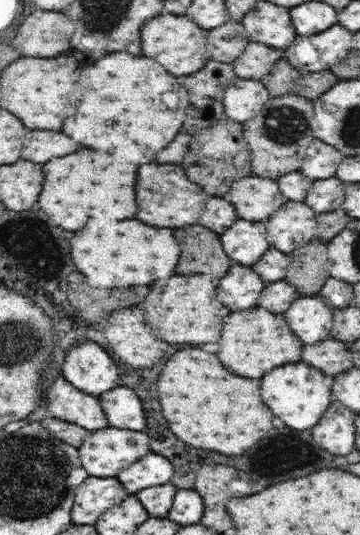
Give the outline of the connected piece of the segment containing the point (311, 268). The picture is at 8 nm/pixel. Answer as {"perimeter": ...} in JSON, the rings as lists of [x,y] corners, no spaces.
{"perimeter":[[[314,238],[308,244],[295,248],[290,259],[291,263],[284,279],[296,288],[297,295],[319,294],[330,277],[327,243]]]}

